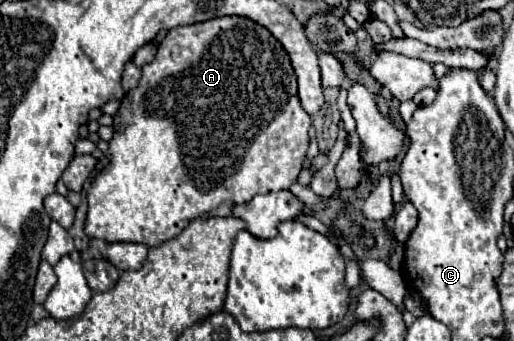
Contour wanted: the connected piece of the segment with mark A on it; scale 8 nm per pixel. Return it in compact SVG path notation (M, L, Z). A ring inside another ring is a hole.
M219 16L197 24L185 24L169 30L165 40L159 44L157 56L151 64L143 66L143 76L139 80L139 86L131 90L123 102L119 112L115 114L115 136L109 142L109 154L111 164L107 170L103 170L93 186L87 192L89 200L89 212L85 222L85 232L91 238L103 238L109 244L111 242L139 242L145 246L159 246L175 236L179 236L189 222L195 218L207 218L207 216L229 216L233 204L249 202L257 194L269 194L287 190L293 180L297 180L301 172L303 158L309 148L309 128L311 128L311 116L303 110L299 94L297 94L297 76L291 66L289 54L285 52L283 44L261 24L253 22L245 16Z

